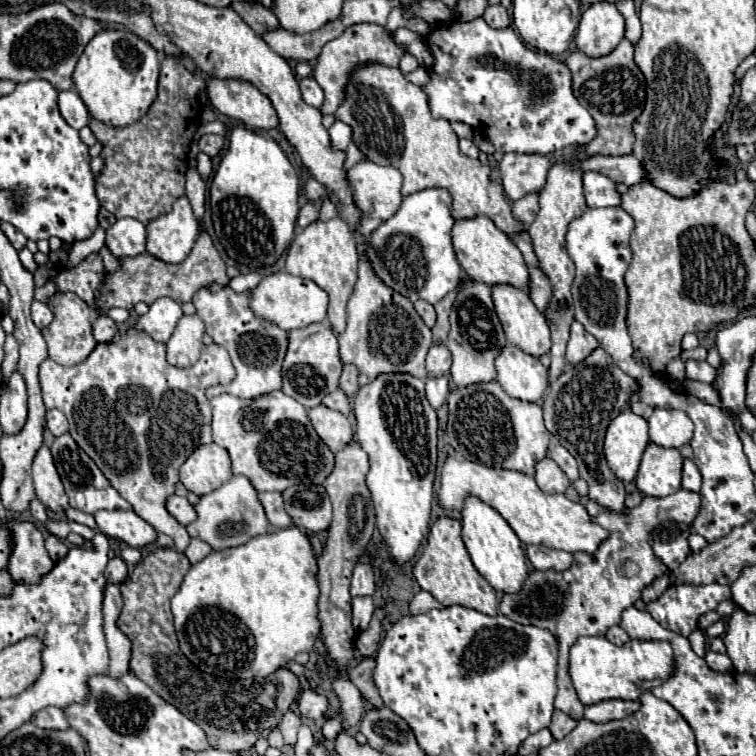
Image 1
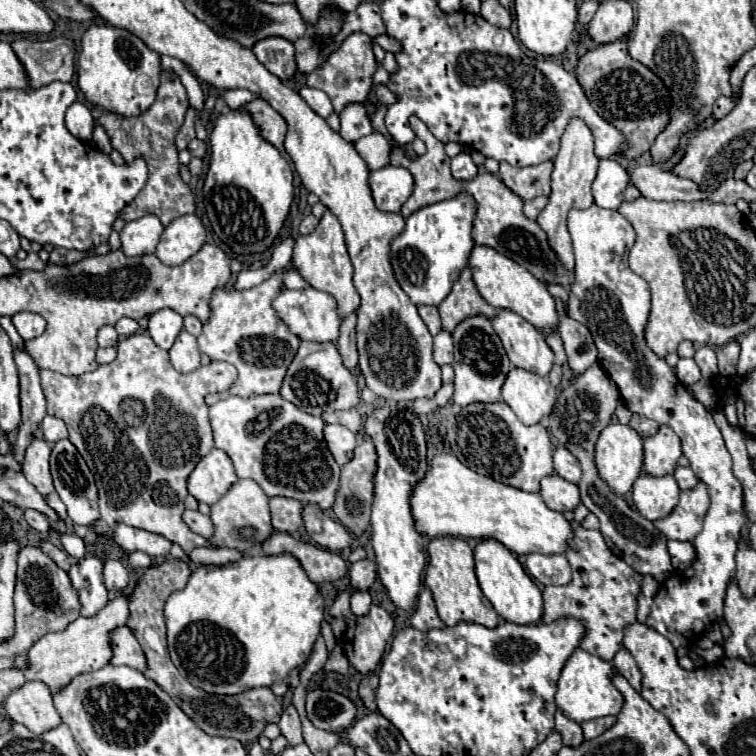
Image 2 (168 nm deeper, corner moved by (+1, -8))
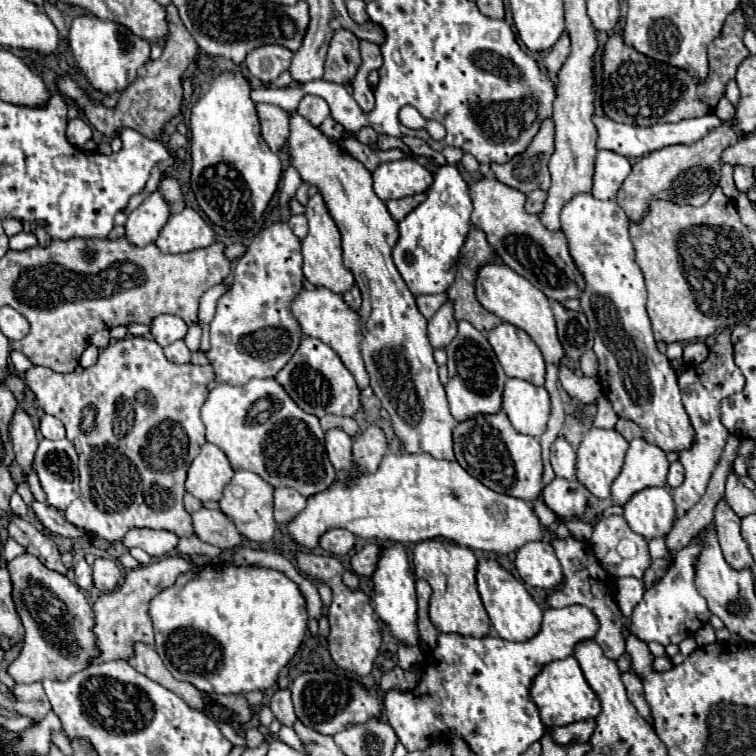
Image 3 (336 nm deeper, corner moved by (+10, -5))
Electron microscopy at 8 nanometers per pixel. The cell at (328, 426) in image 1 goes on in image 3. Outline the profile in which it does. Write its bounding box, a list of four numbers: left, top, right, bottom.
[326,429,354,473]

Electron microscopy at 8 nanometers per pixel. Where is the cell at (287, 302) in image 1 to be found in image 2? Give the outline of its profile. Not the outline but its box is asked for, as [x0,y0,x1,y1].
[273,288,343,342]

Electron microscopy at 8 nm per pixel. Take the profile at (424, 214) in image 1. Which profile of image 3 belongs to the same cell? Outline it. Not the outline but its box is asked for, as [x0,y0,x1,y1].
[392,165,472,297]

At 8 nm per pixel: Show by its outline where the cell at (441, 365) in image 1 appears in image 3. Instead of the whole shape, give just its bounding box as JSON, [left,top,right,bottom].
[428,303,456,349]

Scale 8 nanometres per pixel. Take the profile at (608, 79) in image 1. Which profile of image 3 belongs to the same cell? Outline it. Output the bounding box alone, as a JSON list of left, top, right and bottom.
[602,9,750,125]

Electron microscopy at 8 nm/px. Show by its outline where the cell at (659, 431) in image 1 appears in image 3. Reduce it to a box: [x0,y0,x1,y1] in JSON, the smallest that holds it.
[612,439,668,505]

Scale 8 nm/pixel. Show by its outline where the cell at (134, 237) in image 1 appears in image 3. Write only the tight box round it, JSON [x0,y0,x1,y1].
[126,191,170,247]

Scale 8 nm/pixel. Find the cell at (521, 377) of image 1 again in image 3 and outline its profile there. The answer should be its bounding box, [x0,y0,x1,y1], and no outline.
[502,377,550,437]

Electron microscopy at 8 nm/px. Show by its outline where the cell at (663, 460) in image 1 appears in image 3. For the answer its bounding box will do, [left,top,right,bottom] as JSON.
[624,487,674,539]

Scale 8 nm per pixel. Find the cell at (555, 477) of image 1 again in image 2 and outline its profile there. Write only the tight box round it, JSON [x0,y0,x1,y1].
[541,474,581,512]

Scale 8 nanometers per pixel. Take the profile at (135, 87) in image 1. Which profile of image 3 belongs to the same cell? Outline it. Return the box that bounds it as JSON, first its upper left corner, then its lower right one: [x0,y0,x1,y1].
[68,15,150,95]

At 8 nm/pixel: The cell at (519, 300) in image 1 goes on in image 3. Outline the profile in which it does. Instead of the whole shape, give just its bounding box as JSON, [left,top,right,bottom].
[488,323,544,385]

